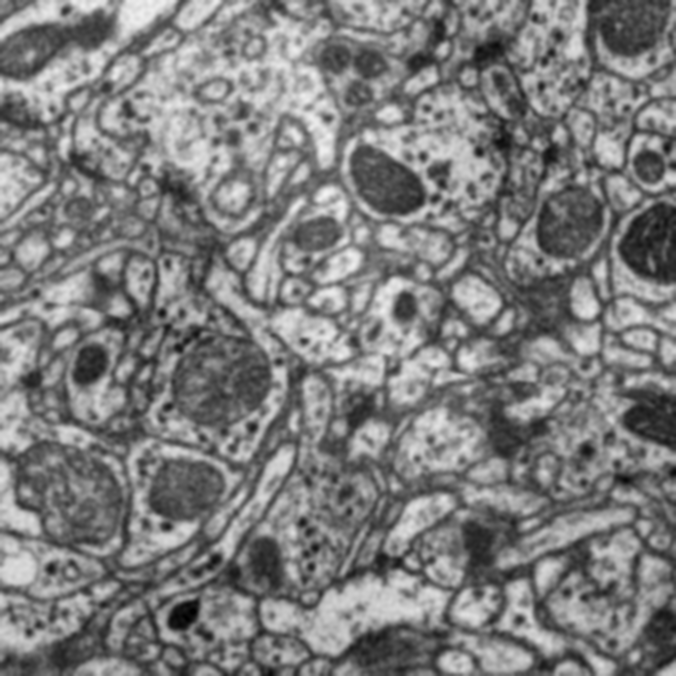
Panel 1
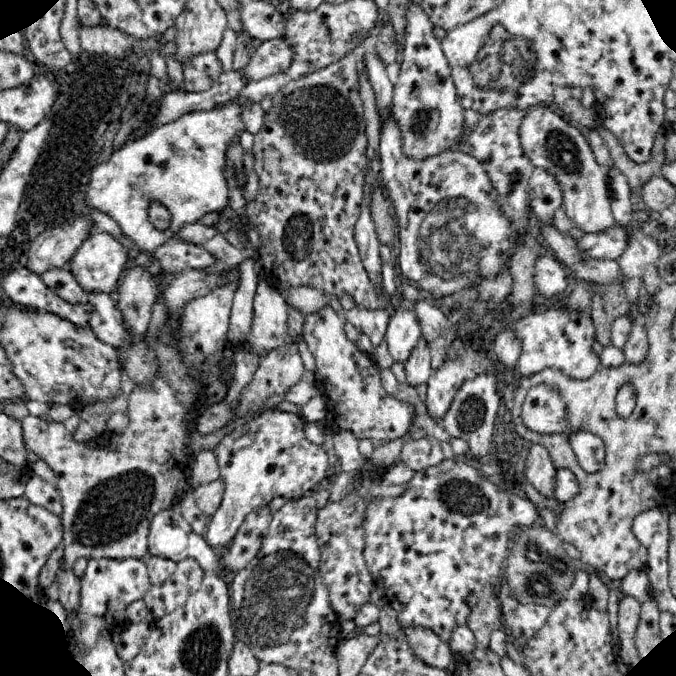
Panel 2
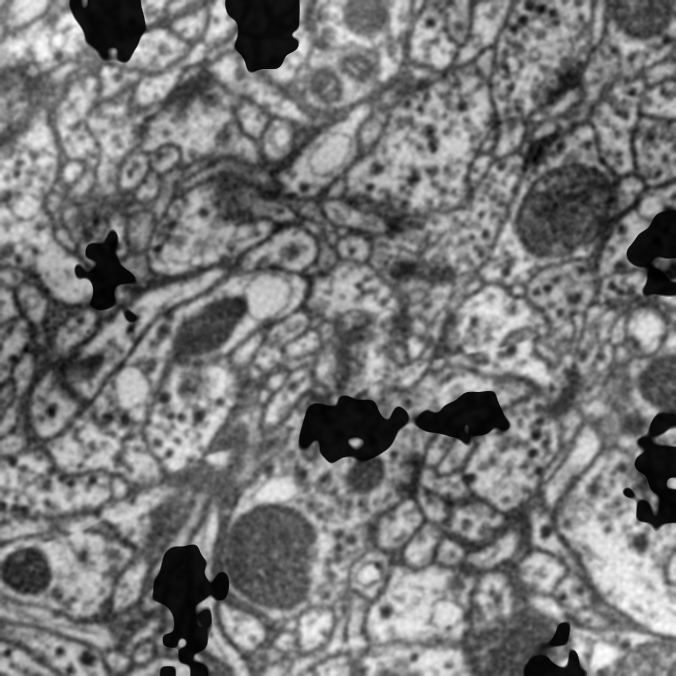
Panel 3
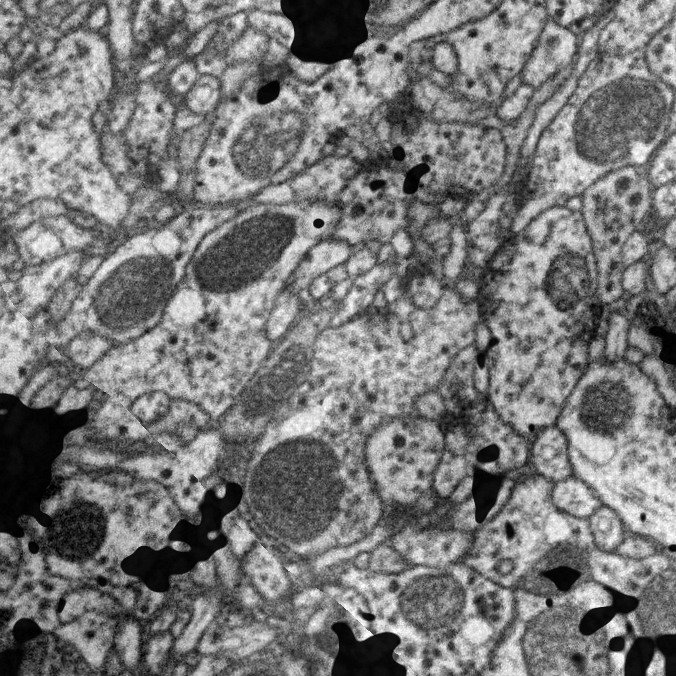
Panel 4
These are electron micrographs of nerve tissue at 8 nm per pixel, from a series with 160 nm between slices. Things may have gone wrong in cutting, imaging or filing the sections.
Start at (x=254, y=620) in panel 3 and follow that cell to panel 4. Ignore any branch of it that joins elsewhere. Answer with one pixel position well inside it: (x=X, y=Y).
(x=267, y=572)

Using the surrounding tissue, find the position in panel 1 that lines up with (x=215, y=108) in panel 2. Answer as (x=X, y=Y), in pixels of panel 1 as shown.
(x=329, y=644)

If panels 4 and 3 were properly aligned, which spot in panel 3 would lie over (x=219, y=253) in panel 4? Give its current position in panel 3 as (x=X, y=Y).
(x=169, y=331)

